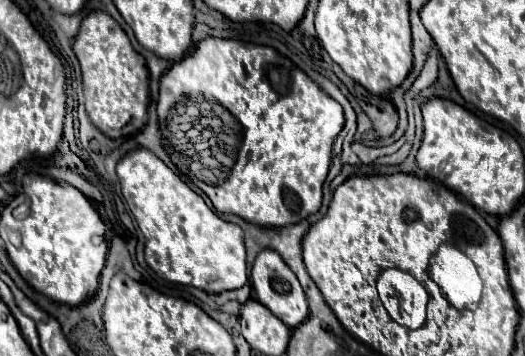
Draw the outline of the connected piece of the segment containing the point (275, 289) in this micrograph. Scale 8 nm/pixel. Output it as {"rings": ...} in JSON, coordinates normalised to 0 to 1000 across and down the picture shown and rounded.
{"rings":[[[505,699],[490,716],[486,739],[482,739],[482,761],[478,761],[478,801],[486,812],[490,840],[535,902],[543,902],[547,919],[566,919],[573,902],[585,896],[589,885],[589,862],[581,846],[581,823],[573,812],[570,784],[558,772],[558,761],[543,744],[543,733],[531,722],[528,705]]]}

